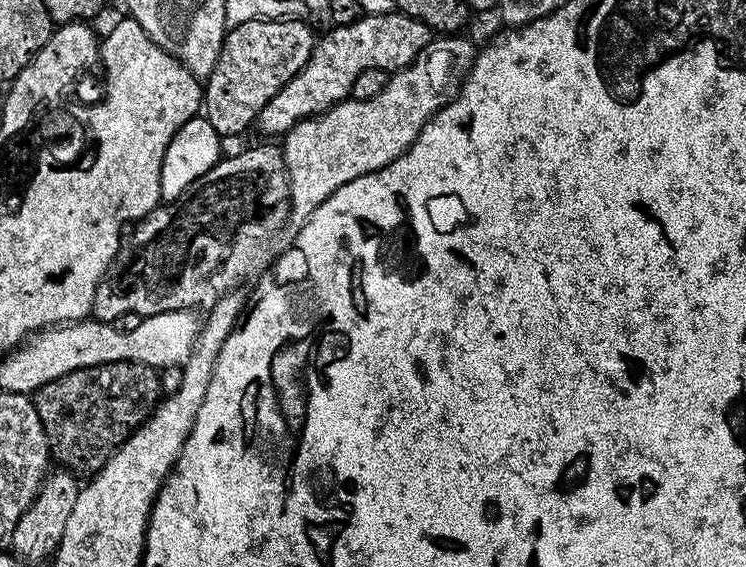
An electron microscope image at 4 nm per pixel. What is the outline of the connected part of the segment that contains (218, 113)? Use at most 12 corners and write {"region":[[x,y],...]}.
{"region":[[300,18],[229,27],[202,88],[221,138],[306,66]]}

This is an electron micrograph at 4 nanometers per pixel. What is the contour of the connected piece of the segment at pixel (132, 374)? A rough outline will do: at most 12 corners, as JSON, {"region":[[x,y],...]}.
{"region":[[123,360],[33,393],[53,457],[93,476],[151,415],[159,373]]}

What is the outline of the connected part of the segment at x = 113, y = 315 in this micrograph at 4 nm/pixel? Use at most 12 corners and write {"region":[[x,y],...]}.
{"region":[[275,143],[135,225],[104,323],[219,302],[290,220]]}

